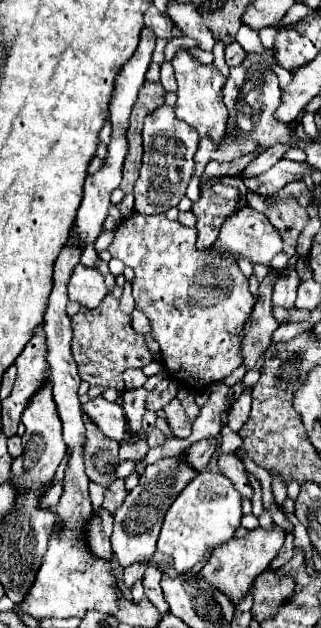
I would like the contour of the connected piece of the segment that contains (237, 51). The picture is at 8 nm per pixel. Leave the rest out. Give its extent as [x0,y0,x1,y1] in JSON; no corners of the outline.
[226,41,246,67]

